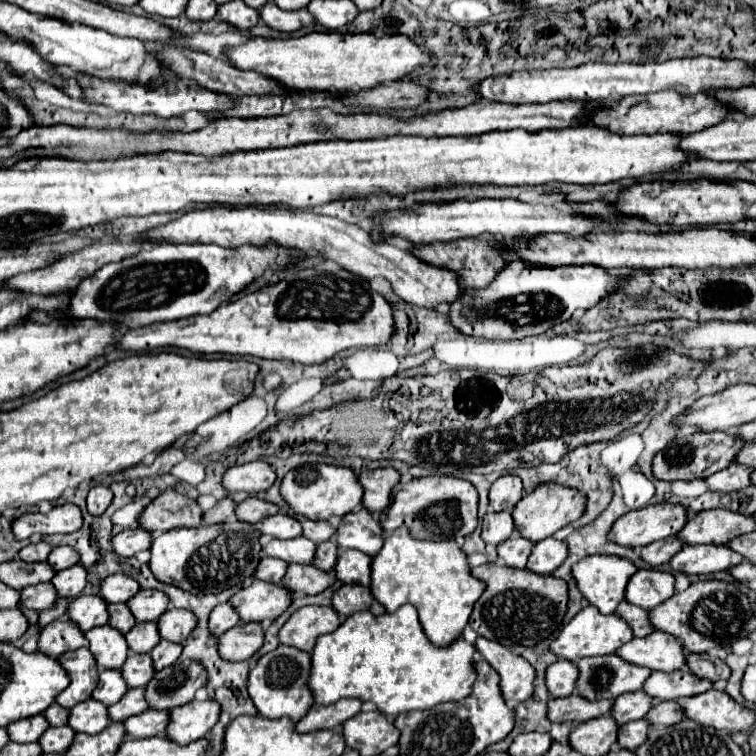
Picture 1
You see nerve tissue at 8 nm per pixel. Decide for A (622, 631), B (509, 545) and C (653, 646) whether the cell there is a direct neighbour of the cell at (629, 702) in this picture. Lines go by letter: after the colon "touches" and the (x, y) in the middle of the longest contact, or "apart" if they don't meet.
A: apart
B: apart
C: apart

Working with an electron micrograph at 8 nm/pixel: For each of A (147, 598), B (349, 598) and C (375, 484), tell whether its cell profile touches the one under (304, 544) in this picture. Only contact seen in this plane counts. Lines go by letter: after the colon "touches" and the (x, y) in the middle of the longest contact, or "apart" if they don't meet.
A: apart
B: apart
C: apart

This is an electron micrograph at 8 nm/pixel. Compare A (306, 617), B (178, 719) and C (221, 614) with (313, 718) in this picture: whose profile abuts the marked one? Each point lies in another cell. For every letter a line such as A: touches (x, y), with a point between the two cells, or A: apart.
A: apart
B: apart
C: apart

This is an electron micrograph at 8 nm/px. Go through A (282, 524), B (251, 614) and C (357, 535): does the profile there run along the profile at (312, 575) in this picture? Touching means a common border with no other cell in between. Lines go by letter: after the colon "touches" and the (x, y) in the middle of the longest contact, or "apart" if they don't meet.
A: apart
B: touches (288, 589)
C: apart

